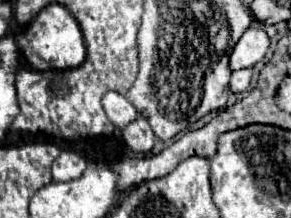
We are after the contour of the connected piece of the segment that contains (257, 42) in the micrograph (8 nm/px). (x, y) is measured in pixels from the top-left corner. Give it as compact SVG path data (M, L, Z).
M248 29L240 37L230 55L230 67L232 69L254 67L258 61L264 59L268 47L270 47L270 37L264 29Z

